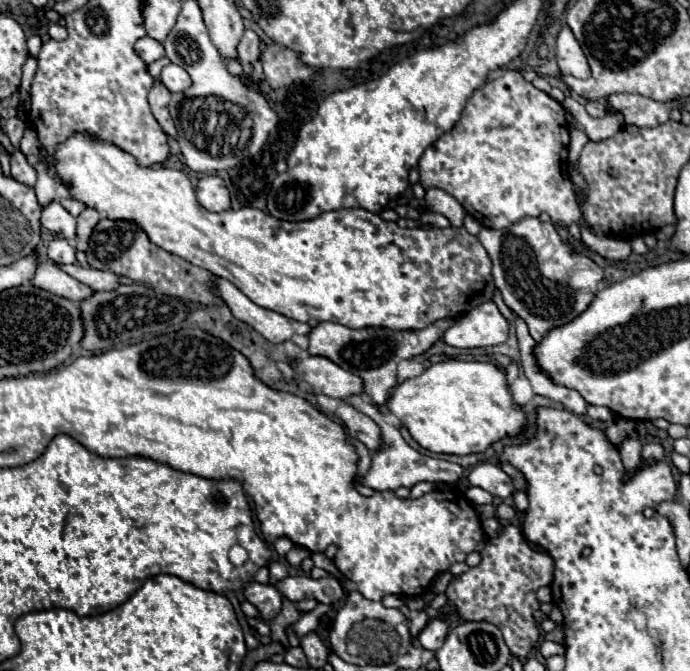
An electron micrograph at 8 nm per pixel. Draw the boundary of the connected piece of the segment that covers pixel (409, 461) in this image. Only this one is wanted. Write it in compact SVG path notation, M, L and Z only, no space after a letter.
M350 397L350 403L354 407L358 407L362 413L366 413L368 417L372 417L380 429L384 431L384 435L388 435L388 443L392 443L392 447L388 447L388 451L376 451L376 455L372 455L372 467L368 471L368 475L364 477L364 485L372 487L374 491L386 491L386 489L398 489L398 487L412 487L420 481L430 481L430 483L458 483L462 477L462 467L458 463L450 463L446 459L438 459L438 457L428 457L418 453L416 449L412 449L410 445L406 445L406 441L402 439L402 435L398 433L396 427L388 425L384 421L384 415L374 409L370 403L364 403L360 397Z

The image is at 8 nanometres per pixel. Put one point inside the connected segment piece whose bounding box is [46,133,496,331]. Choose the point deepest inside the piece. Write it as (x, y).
(351, 267)

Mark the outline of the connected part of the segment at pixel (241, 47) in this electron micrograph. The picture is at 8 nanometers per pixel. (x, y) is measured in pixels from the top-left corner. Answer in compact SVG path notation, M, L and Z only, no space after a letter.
M246 31L236 49L238 49L238 59L240 59L242 63L254 63L254 61L260 57L258 35L256 35L254 31Z

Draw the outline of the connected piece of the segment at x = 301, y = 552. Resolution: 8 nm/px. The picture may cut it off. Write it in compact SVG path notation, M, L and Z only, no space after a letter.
M294 547L288 555L286 555L286 561L290 563L290 567L300 567L300 563L310 557L310 551L304 549L304 547Z

